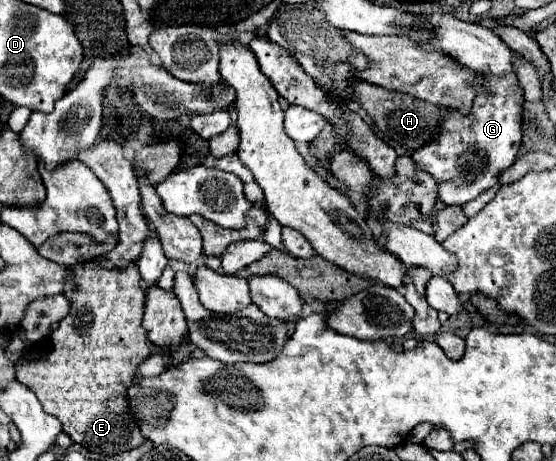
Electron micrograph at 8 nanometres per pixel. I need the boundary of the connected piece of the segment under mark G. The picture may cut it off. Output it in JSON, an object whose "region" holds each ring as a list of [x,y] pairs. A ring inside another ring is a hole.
{"region":[[[476,73],[484,83],[476,85],[478,97],[472,107],[472,113],[468,117],[462,117],[458,111],[448,111],[450,117],[446,117],[446,133],[438,133],[436,141],[430,145],[418,149],[414,153],[414,161],[422,165],[440,185],[440,201],[444,205],[464,205],[472,199],[476,199],[480,193],[486,189],[494,187],[498,183],[498,177],[502,175],[504,169],[508,169],[522,143],[522,115],[524,115],[524,97],[518,81],[514,77],[486,77],[484,73]]]}

